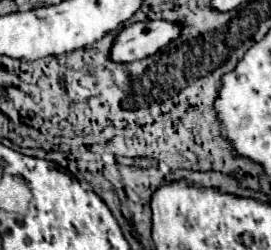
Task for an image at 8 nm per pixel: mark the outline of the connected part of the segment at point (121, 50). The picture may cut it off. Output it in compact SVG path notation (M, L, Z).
M146 21L146 23L132 23L124 27L114 45L112 45L112 59L118 63L130 63L136 59L150 57L166 47L170 41L178 39L182 33L180 23L172 21Z

